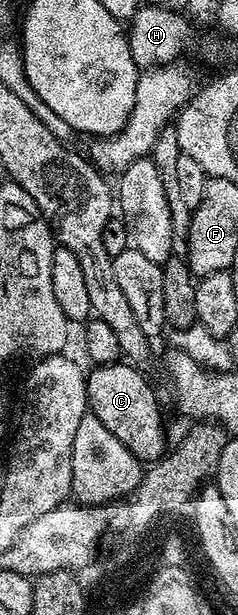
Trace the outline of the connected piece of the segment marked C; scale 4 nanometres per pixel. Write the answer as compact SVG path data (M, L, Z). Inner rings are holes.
M128 361L106 363L92 370L96 371L89 370L86 375L88 405L91 414L96 415L98 421L102 421L102 425L106 425L106 429L110 429L110 433L114 433L118 437L118 441L122 441L122 445L126 445L126 449L130 449L130 453L134 453L136 459L141 461L147 461L147 459L152 459L148 461L159 460L166 451L166 446L164 447L164 427L160 424L160 403L156 400L151 385L144 380L143 373Z

